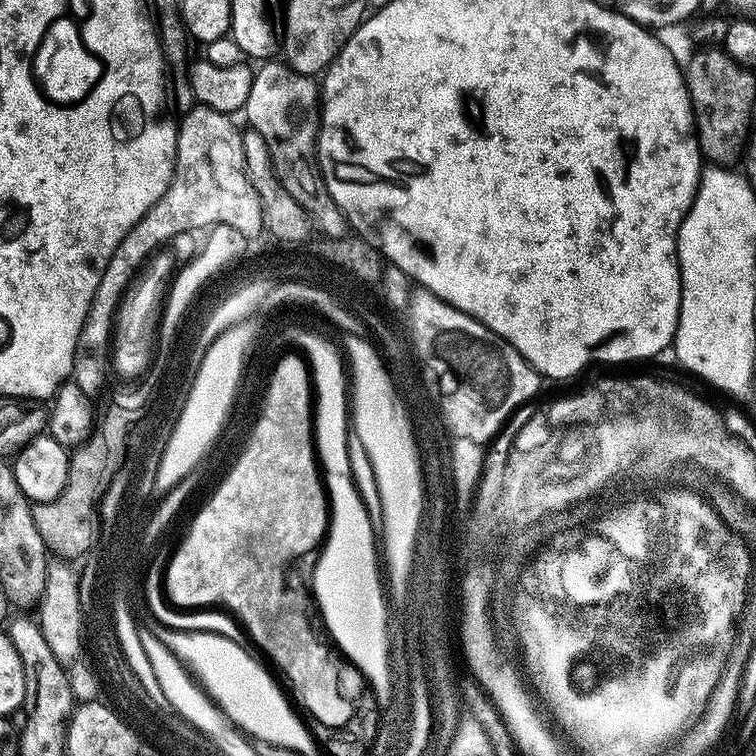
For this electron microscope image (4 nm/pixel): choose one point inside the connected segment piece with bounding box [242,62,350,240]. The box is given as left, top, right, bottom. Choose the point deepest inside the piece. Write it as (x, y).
(284, 106)

